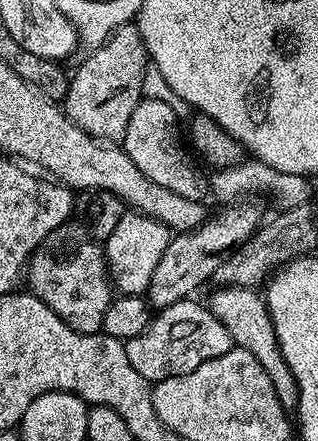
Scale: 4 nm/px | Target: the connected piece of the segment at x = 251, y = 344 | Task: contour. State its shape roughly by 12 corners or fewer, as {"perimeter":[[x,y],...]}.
{"perimeter":[[217,286],[206,305],[235,346],[258,357],[285,409],[298,385],[263,294]]}

